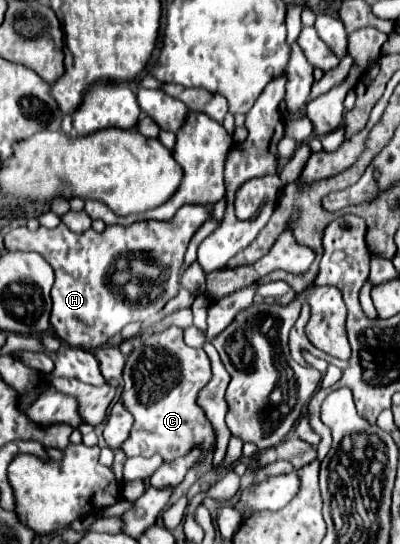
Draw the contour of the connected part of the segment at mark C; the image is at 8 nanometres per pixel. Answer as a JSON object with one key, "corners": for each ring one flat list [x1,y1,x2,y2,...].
{"corners":[[169,328,161,334,151,334,149,338,135,340,135,348,127,358,125,370,123,370,123,404,125,408,135,416,135,426,129,436,129,440,123,444,123,452,127,458,143,456,149,458,153,454,161,454,165,462,175,462,177,458,185,456,193,448,201,450,201,456,197,464,201,464,209,454,217,448,217,434,209,418,203,414,203,410,197,406,197,392,209,382,211,378,211,366,209,358,201,348,189,348,183,342,183,330,181,328]]}

